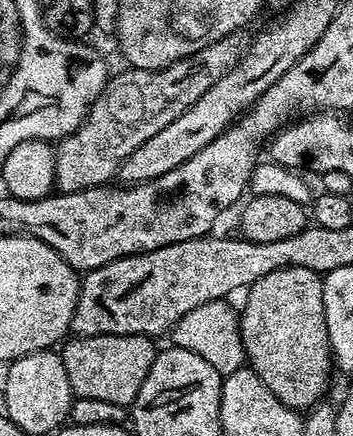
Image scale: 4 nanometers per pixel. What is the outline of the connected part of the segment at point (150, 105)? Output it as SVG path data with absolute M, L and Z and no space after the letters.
M245 31L233 32L208 46L204 50L196 50L188 58L180 58L180 62L172 62L163 68L156 70L140 70L139 68L127 67L126 72L118 72L109 77L104 90L96 98L91 106L90 113L86 116L81 126L71 134L65 136L56 148L56 174L54 183L58 192L79 192L85 188L97 188L106 186L117 177L118 170L132 154L132 150L140 150L152 134L160 134L168 122L176 122L180 114L184 114L193 106L220 78L224 78L240 62L242 55L246 53L248 36Z

